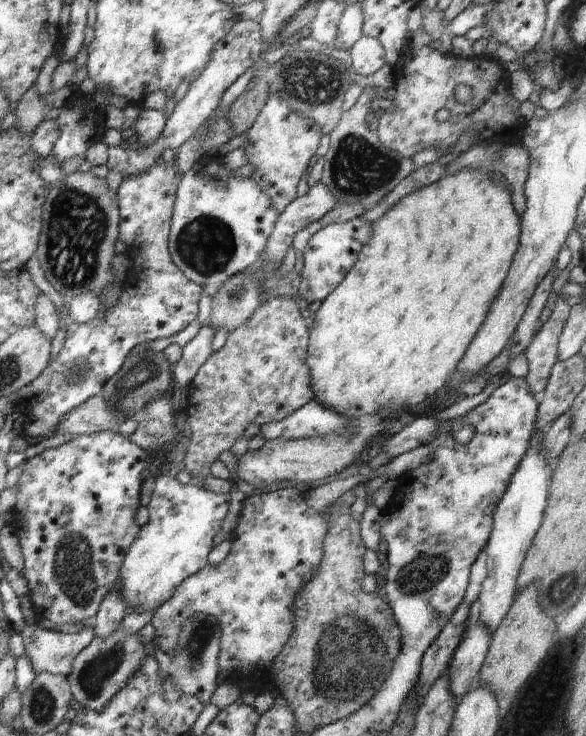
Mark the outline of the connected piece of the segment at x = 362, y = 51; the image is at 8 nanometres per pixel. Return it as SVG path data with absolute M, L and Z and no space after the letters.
M362 35L349 51L352 70L358 78L370 76L386 64L385 50L376 38Z

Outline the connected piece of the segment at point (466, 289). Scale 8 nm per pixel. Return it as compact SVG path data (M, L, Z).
M464 168L448 178L441 178L430 186L424 186L402 200L398 200L380 220L372 223L372 238L360 250L358 260L348 271L346 278L340 282L336 290L325 298L314 314L314 327L309 329L309 342L306 350L306 366L310 370L310 386L312 386L313 399L322 406L332 408L338 414L344 414L348 420L357 421L361 416L371 415L376 419L380 410L400 411L406 407L417 406L424 402L428 396L438 394L456 371L458 362L462 360L468 344L476 336L492 302L498 298L498 293L506 278L514 254L520 242L520 218L512 205L512 195L504 186L498 184L496 176L490 176L484 170Z

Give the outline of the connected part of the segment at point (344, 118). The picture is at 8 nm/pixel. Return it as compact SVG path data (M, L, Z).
M376 86L362 87L362 93L350 110L343 111L336 130L330 135L329 149L322 172L322 184L336 198L336 207L360 206L365 211L378 204L393 188L415 170L411 158L404 158L396 151L386 148L376 132L368 128L366 116L370 104L382 90Z

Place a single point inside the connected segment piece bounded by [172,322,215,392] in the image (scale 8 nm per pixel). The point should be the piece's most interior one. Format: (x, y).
(195, 353)

